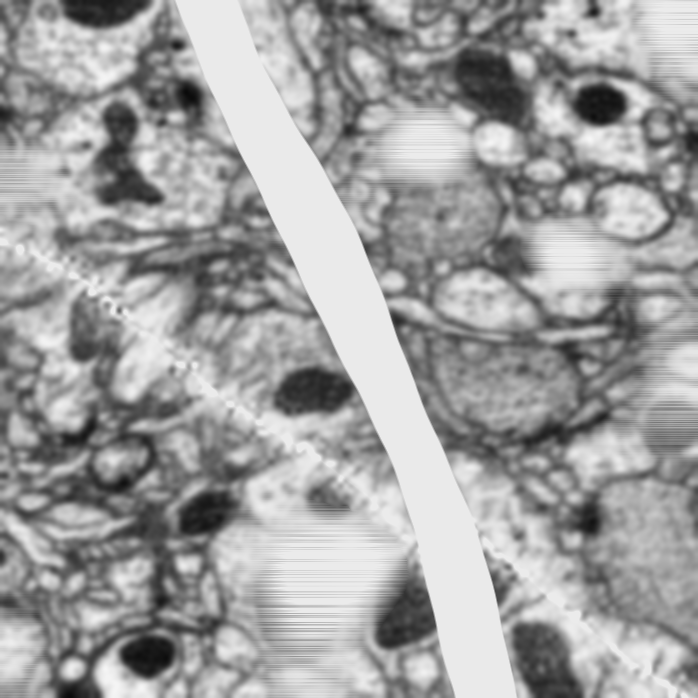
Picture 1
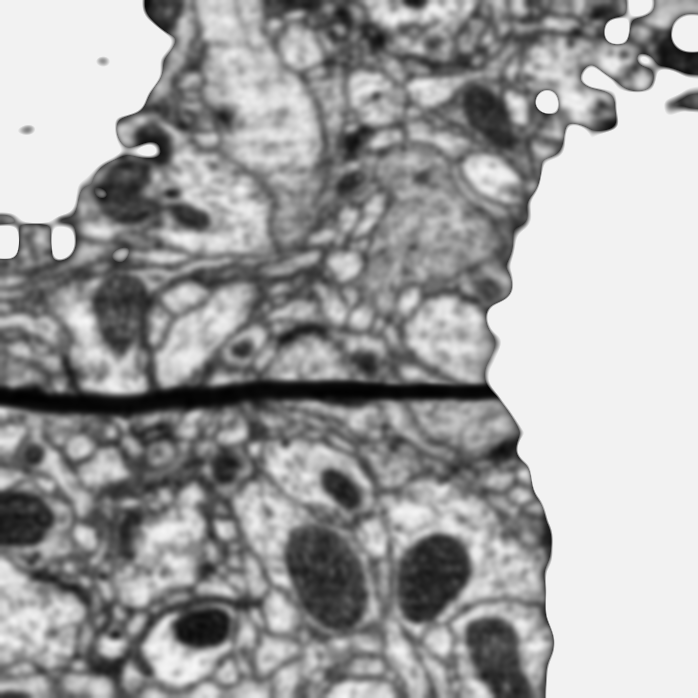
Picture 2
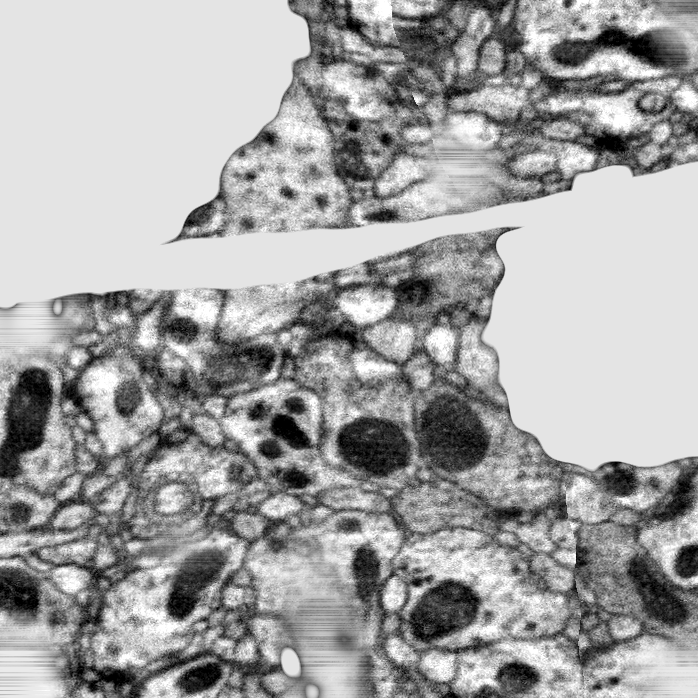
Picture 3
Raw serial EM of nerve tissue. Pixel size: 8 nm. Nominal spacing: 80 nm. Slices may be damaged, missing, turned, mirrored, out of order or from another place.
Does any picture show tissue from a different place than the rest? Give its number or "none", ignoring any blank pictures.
none

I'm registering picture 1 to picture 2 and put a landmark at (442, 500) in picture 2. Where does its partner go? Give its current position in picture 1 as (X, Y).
(474, 480)

